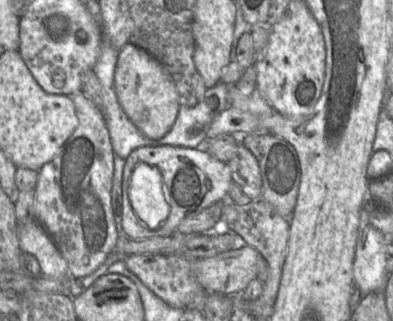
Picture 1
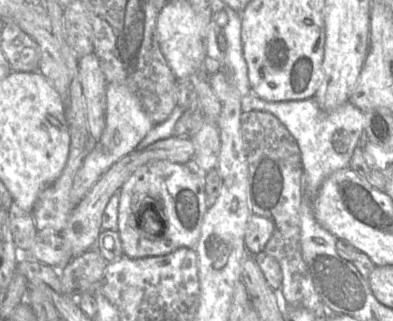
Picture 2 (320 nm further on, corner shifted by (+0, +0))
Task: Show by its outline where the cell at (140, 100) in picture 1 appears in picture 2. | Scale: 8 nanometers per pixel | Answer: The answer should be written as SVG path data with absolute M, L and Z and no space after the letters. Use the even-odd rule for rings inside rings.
M108 83L106 100L106 124L95 148L84 159L74 177L70 192L71 202L77 205L90 191L99 178L119 159L136 150L139 143L154 126L142 108L138 97L127 87Z

